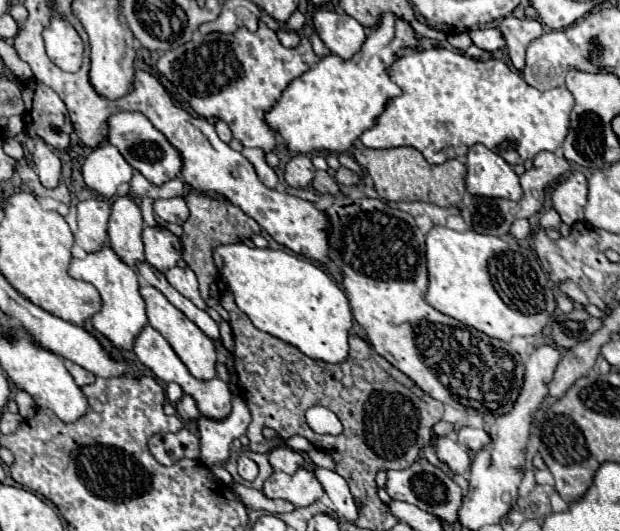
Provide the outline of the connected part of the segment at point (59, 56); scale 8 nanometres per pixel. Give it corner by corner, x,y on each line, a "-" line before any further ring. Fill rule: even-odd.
52,16
50,26
44,30
48,58
66,72
76,72
82,64
84,44
76,30
60,16

